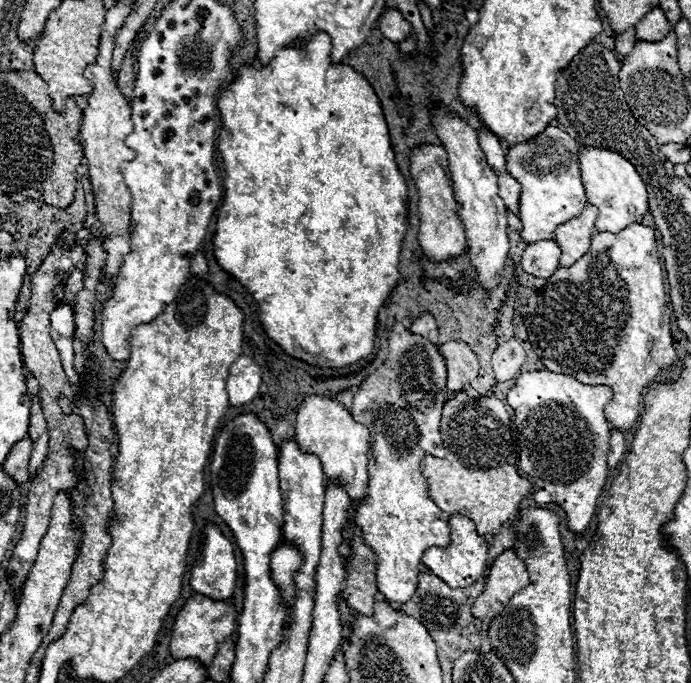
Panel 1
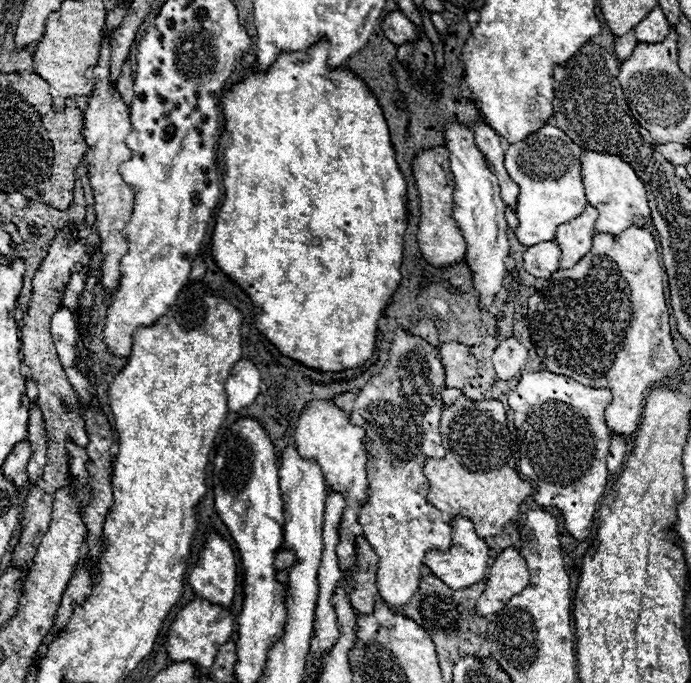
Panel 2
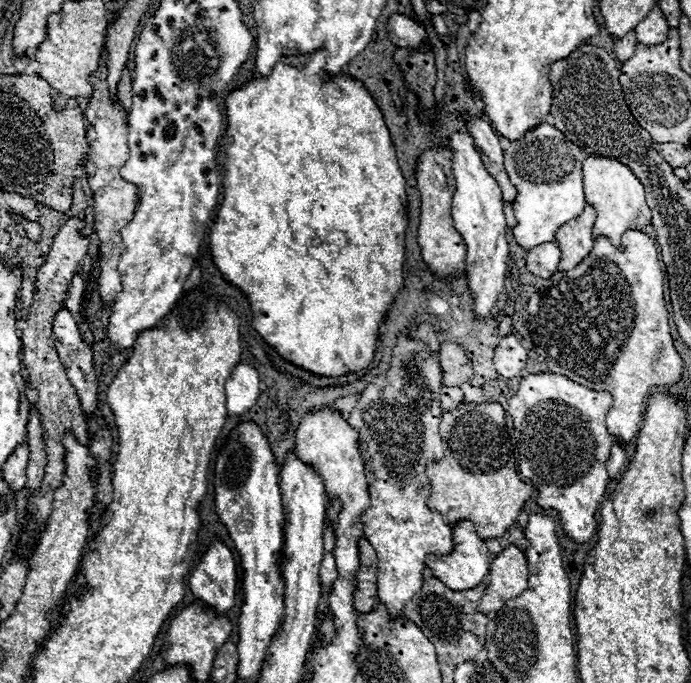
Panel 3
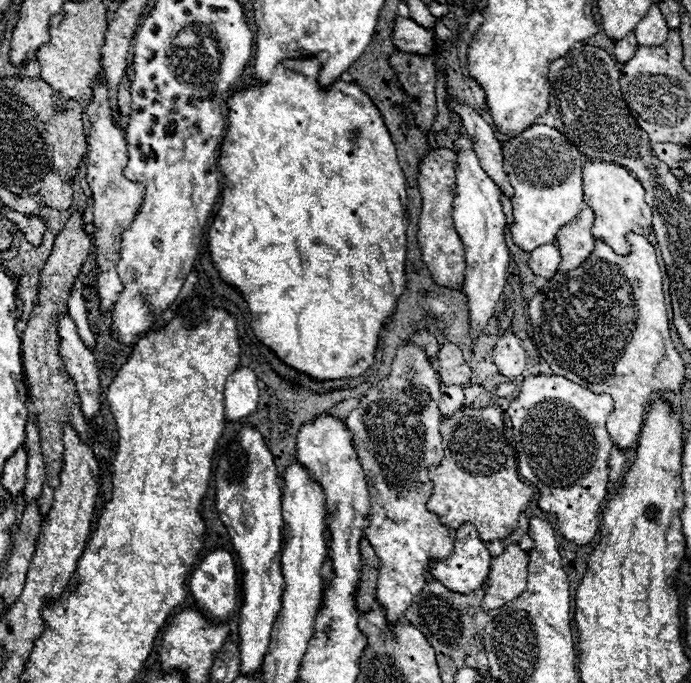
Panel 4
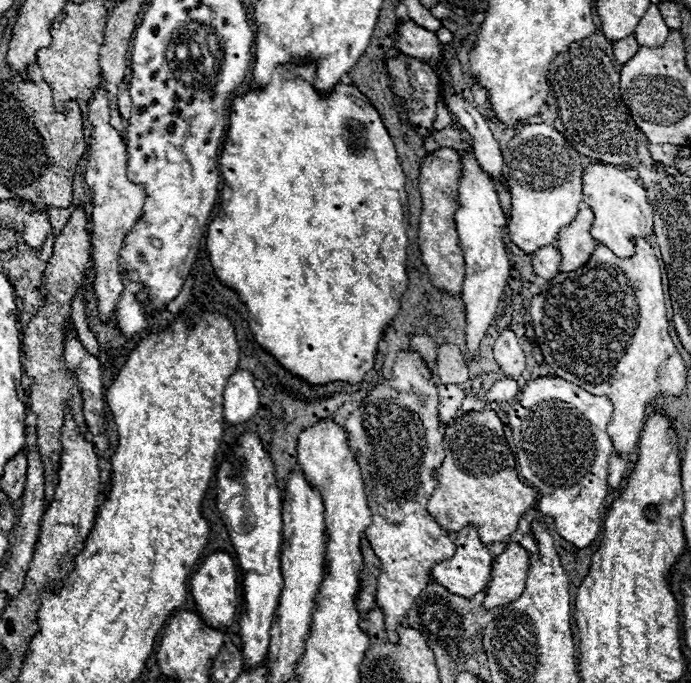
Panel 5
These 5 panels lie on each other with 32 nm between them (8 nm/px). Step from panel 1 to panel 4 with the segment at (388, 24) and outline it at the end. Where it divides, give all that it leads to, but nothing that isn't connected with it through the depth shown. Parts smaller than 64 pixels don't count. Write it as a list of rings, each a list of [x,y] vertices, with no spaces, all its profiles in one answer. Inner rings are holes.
[[[394,16],[392,22],[392,42],[398,50],[414,54],[434,54],[434,38],[424,26],[416,24],[412,18]]]

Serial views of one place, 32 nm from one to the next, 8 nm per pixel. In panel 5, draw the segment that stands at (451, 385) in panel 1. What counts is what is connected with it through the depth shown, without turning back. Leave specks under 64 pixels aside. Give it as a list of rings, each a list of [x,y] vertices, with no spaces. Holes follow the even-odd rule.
[[[454,344],[438,346],[436,374],[444,384],[464,384],[470,380],[470,370],[468,370],[458,346],[454,346]]]

